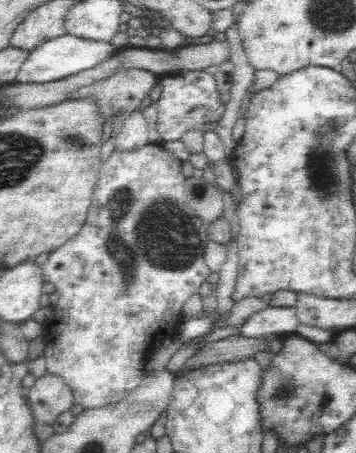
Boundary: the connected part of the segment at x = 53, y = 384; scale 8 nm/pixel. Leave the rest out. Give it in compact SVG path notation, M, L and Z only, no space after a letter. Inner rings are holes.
M48 372L35 380L26 395L35 423L53 425L62 413L71 410L75 404L72 389L62 377Z

